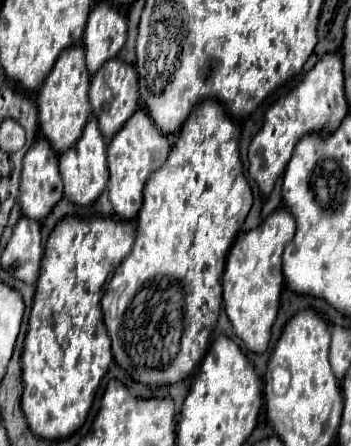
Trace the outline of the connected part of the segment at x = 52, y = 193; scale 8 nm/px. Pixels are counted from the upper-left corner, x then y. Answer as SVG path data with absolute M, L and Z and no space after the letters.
M39 138L31 148L29 154L25 154L23 162L23 172L21 172L21 186L19 186L19 202L21 210L27 218L33 220L45 220L47 214L53 210L53 206L63 198L63 182L59 174L59 162L55 150L45 142L45 138Z

